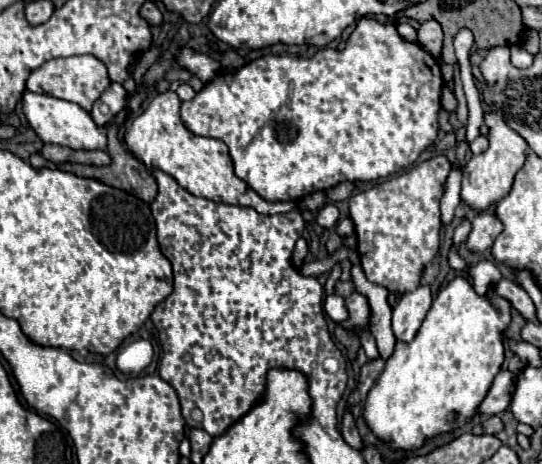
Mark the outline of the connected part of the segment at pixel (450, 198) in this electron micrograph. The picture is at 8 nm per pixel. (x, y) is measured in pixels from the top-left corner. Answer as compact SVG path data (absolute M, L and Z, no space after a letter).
M452 167L450 175L448 175L448 181L446 181L444 197L442 197L442 201L440 201L442 221L444 221L444 223L450 223L450 221L452 221L454 209L456 209L458 203L460 203L460 179L462 179L460 169L458 169L458 167Z

